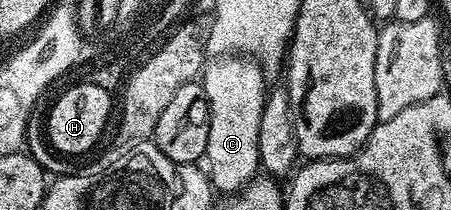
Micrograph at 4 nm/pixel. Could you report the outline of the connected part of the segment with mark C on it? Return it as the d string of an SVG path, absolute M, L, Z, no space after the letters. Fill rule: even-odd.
M224 54L207 65L202 73L206 98L210 102L210 142L206 172L217 193L239 192L257 175L258 126L266 99L266 73L255 60L239 54Z

